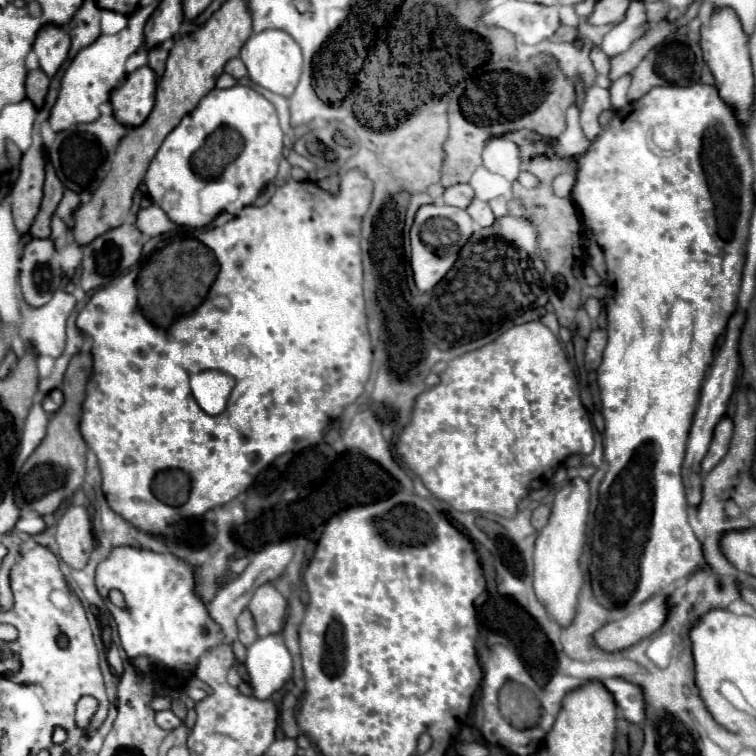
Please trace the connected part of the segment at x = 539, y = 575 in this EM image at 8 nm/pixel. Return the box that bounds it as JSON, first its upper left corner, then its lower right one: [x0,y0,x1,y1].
[534,477,590,627]

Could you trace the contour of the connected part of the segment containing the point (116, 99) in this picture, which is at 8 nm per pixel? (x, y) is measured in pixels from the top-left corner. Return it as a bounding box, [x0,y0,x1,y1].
[110,67,156,127]

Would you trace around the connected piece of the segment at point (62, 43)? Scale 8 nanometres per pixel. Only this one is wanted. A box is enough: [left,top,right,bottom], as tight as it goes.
[34,25,70,77]

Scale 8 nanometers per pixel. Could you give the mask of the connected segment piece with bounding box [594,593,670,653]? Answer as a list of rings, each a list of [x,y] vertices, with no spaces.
[[[658,593],[626,617],[600,627],[594,633],[594,643],[598,645],[598,649],[608,653],[624,651],[658,631],[666,623],[668,613],[668,595]]]

